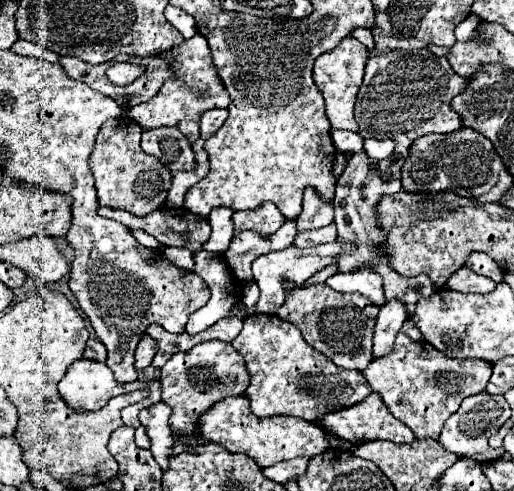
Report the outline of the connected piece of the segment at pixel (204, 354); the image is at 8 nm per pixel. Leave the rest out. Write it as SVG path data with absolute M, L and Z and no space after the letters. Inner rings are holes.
M209 340L193 346L187 352L173 354L167 364L161 368L161 400L171 406L171 432L173 432L173 448L171 456L181 454L189 448L185 438L193 442L203 442L203 434L199 430L199 418L219 400L227 396L243 396L249 376L245 368L243 356L229 344L221 340Z

